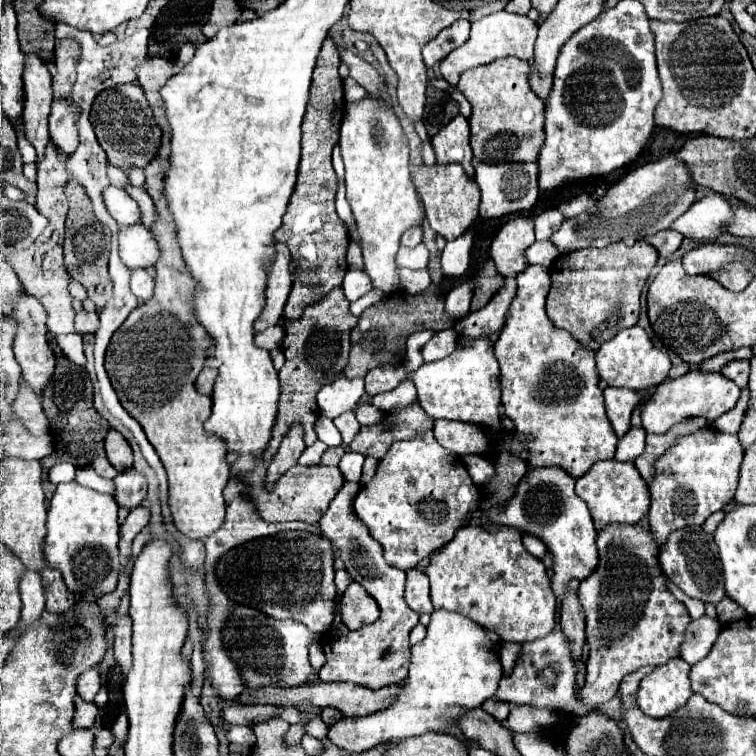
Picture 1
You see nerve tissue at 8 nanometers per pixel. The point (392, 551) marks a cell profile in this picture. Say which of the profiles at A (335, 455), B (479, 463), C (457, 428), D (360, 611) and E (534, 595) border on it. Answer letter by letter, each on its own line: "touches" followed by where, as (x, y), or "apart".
A: apart
B: touches (468, 473)
C: touches (443, 445)
D: apart
E: touches (453, 537)

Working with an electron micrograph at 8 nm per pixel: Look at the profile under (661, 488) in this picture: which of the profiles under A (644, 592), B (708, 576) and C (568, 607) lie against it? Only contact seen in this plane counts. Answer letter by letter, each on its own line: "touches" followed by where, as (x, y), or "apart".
A: touches (652, 534)
B: touches (678, 529)
C: apart

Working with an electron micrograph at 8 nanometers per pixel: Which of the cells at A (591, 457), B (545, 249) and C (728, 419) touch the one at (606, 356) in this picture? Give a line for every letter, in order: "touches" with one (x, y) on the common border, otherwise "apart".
A: touches (596, 365)
B: apart
C: apart

